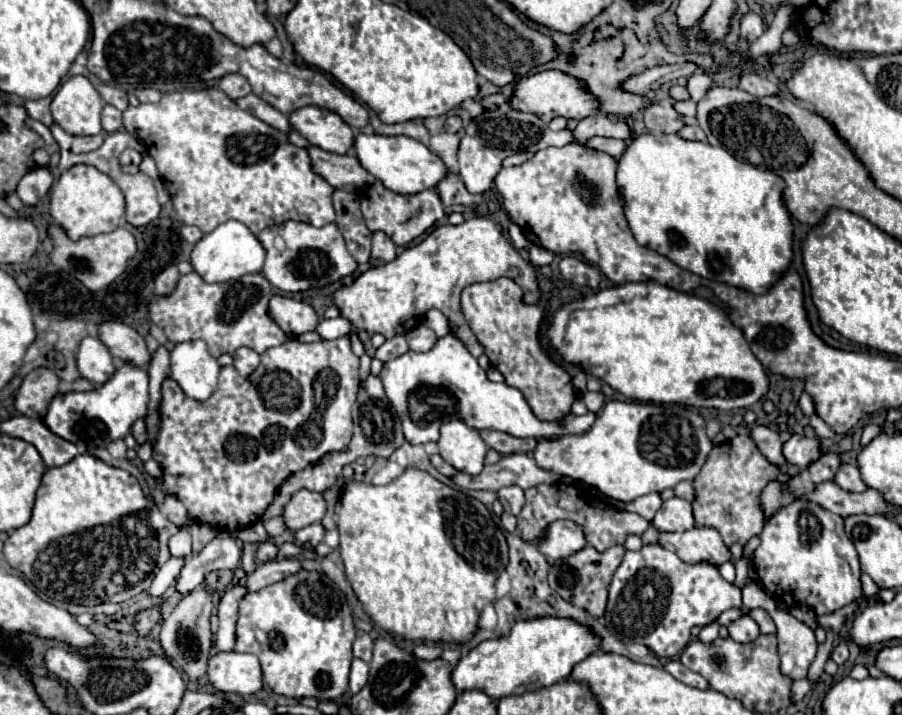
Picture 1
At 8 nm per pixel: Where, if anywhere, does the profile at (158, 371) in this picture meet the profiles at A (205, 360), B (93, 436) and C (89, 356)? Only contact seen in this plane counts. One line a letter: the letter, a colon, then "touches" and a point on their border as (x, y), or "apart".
A: touches (169, 363)
B: touches (148, 391)
C: apart

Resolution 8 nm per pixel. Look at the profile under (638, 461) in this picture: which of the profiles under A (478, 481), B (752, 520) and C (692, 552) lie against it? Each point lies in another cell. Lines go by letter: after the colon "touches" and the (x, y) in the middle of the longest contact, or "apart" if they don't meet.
A: touches (547, 470)
B: touches (703, 464)
C: apart

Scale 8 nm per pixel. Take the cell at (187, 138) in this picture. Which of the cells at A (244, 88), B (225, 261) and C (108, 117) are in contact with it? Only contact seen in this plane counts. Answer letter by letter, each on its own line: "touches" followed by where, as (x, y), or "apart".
A: touches (223, 92)
B: touches (236, 220)
C: touches (122, 120)

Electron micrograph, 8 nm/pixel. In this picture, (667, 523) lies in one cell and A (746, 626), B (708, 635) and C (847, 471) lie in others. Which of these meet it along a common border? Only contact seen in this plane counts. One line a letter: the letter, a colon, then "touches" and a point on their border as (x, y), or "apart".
A: apart
B: apart
C: apart

